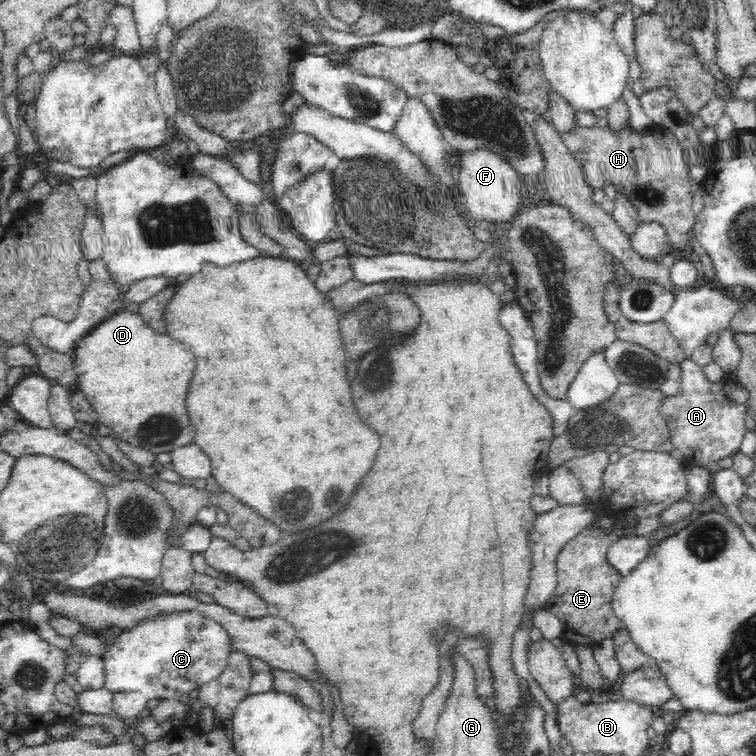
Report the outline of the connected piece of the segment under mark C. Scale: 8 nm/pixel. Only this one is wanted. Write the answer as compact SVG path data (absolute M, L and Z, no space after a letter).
M170 612L158 614L158 618L150 618L140 622L138 626L132 626L132 630L124 629L121 632L114 632L108 639L109 645L103 655L104 662L104 689L110 693L140 693L149 699L170 699L188 702L190 692L199 692L198 688L217 679L225 670L226 663L229 663L230 655L234 649L230 646L230 637L224 628L210 620L200 612Z

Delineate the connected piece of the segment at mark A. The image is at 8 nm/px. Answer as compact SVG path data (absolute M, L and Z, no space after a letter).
M691 358L684 359L679 365L682 392L674 398L662 398L657 410L666 421L666 428L674 446L674 453L688 459L695 459L694 464L708 468L711 474L718 471L720 462L739 451L744 438L744 416L746 408L750 408L749 391L738 386L732 378L722 378L712 384L706 380L702 367Z

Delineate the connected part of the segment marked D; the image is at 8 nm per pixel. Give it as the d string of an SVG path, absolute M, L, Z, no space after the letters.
M125 310L113 312L83 336L70 356L78 375L76 385L98 416L97 427L155 455L163 451L172 452L176 446L192 444L194 430L190 428L190 416L186 416L186 388L190 388L194 356L182 350L184 346L174 342L170 336L154 334L152 327L138 313Z

